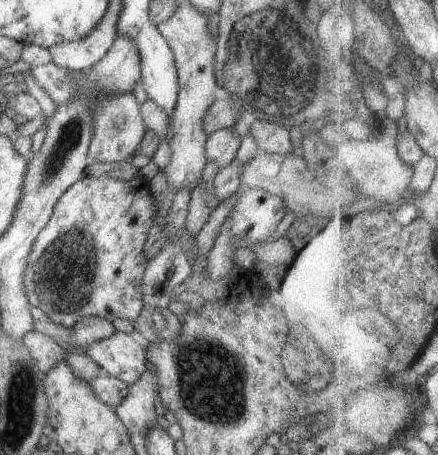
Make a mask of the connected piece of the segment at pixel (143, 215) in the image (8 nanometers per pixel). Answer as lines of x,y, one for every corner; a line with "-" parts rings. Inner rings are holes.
140,174
128,181
111,177
89,177
79,179
55,204
49,224
39,232
25,270
25,294
32,306
41,308
55,324
72,328
85,317
101,317
112,322
124,318
133,322
143,307
141,282
145,274
147,254
145,242
149,230
157,234
163,226
156,227
159,208
155,204
149,180

